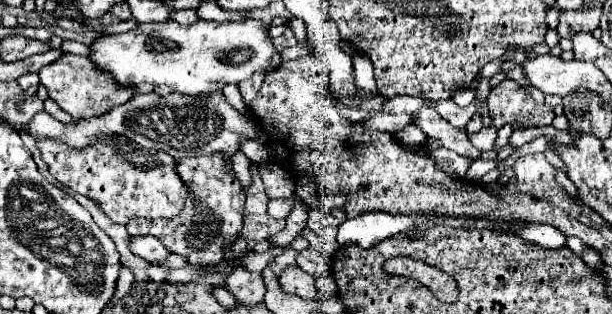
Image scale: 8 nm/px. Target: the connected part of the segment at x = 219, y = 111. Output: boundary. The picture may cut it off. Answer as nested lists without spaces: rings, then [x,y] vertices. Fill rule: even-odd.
[[[213,92],[209,96],[183,96],[183,94],[169,94],[169,96],[157,96],[157,94],[141,94],[125,102],[123,106],[111,108],[107,114],[79,120],[77,124],[63,124],[51,118],[47,112],[39,112],[33,116],[27,130],[33,136],[51,136],[51,138],[63,138],[65,144],[71,148],[81,148],[91,144],[97,136],[103,134],[123,134],[137,142],[143,148],[153,148],[171,154],[173,158],[185,158],[185,156],[201,156],[211,152],[223,152],[227,158],[231,158],[233,152],[239,150],[237,142],[243,136],[257,136],[257,128],[253,122],[249,122],[243,114],[239,114],[221,92]]]

